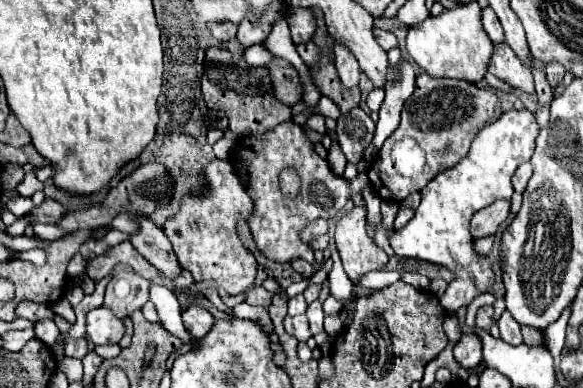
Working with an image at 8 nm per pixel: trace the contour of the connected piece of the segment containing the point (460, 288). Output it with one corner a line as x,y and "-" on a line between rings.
513,109
513,111
503,113
493,125
487,125
485,129
481,129
477,133
475,141
471,143
471,151
467,153
467,157
463,157
455,167
439,173
433,181
429,181
429,185
425,185
425,189
421,189
421,205
415,209
413,219
401,231
395,231
395,235
391,239
391,247
393,247
395,255
415,257
415,259
423,259
429,263
437,263
437,265
447,267
453,273
453,279
447,285
447,291
439,299
441,305
449,305
451,311
459,311
459,307
467,307
475,297
479,297
481,293
489,293
495,285
495,271
491,267
489,257
479,255
473,249
475,239
469,231
471,229
469,223
471,223
471,217
475,215
477,209
491,205
495,199
501,199
503,195
513,195
511,177
513,177
515,169
521,165
521,161
531,159
537,133
539,133
539,127
537,127
531,111
527,111
527,109
515,111

